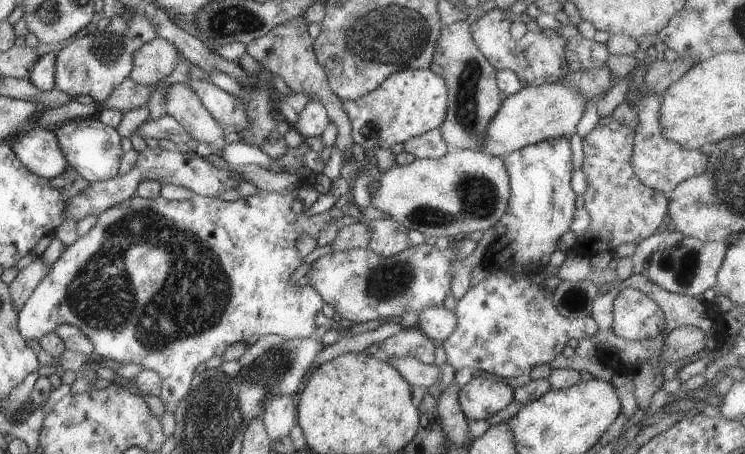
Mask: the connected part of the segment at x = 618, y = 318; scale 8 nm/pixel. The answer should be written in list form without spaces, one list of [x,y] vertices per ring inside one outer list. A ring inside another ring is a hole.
[[[628,287],[613,302],[612,330],[622,339],[655,339],[665,329],[665,314],[645,292]]]

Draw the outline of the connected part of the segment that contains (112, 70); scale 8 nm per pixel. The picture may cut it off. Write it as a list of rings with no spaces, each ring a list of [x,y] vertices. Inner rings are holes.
[[[130,11],[128,14],[110,18],[106,28],[92,28],[71,39],[56,52],[55,88],[72,98],[80,94],[91,96],[102,107],[116,85],[129,76],[135,52],[159,36],[152,24],[142,13]]]

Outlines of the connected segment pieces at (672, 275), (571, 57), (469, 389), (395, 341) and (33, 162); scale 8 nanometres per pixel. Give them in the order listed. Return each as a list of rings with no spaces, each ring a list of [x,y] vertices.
[[[678,230],[654,233],[637,244],[631,256],[633,272],[642,274],[667,291],[702,298],[705,290],[716,287],[717,272],[728,247],[727,240],[704,242],[694,237],[684,236]]]
[[[578,32],[569,39],[565,55],[572,71],[587,71],[604,67],[609,50],[607,43],[586,39]]]
[[[475,374],[460,389],[459,401],[468,419],[487,420],[513,401],[513,388],[500,380]]]
[[[417,326],[404,329],[381,342],[380,355],[383,358],[410,355],[427,365],[434,364],[438,343],[426,336]]]
[[[53,127],[32,128],[14,137],[13,151],[30,172],[50,179],[68,167]]]

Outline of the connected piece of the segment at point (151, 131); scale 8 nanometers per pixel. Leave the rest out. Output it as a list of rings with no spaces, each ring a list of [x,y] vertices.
[[[162,115],[158,120],[150,120],[142,123],[138,128],[137,135],[148,138],[149,142],[154,140],[172,140],[180,148],[190,140],[190,133],[172,116]]]

